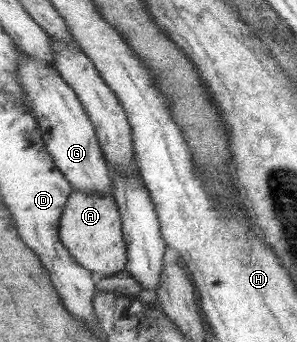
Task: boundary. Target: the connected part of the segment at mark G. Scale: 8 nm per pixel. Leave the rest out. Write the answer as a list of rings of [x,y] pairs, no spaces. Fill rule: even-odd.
[[[22,50],[20,54],[20,81],[28,94],[31,112],[39,122],[44,141],[56,165],[60,167],[65,178],[72,182],[75,191],[84,191],[85,194],[113,194],[114,197],[116,188],[113,172],[100,145],[96,126],[89,118],[76,90],[69,86],[57,68],[28,56]]]

